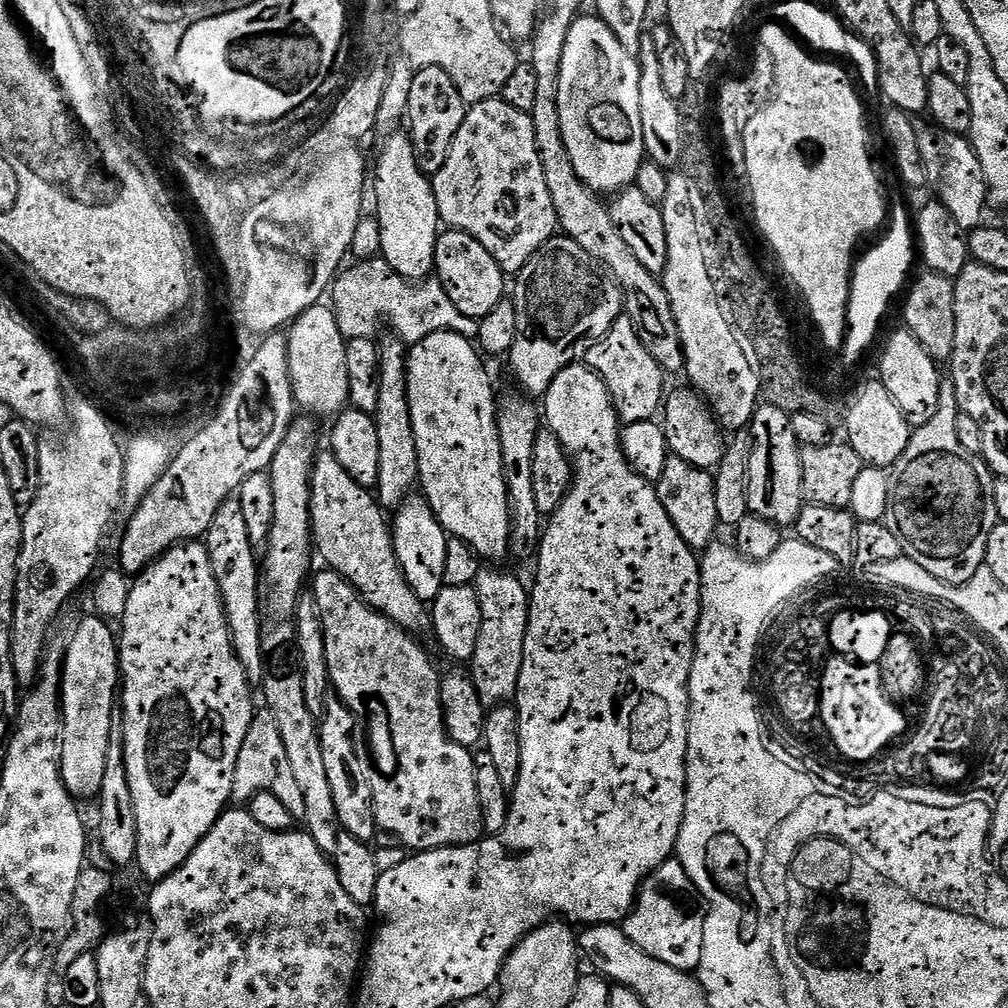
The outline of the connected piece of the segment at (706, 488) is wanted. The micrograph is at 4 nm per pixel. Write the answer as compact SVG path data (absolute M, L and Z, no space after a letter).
M669 455L666 470L662 470L662 478L655 481L654 487L666 514L670 514L670 522L682 534L682 538L693 550L707 550L717 539L716 528L720 524L718 518L718 501L714 498L716 477L707 468L691 465L685 459Z

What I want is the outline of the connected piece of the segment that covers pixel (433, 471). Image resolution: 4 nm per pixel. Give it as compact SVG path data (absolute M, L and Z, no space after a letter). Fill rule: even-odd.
M439 332L430 334L430 338L422 338L422 342L411 345L408 354L408 401L410 402L410 422L414 422L414 442L418 446L418 470L420 479L418 481L419 491L422 493L428 505L434 510L438 522L443 526L449 537L466 542L476 551L476 555L484 562L500 562L496 560L509 559L510 547L508 545L508 529L510 521L508 518L508 498L503 482L504 472L500 468L500 442L498 439L498 426L496 425L496 410L498 407L498 392L492 389L492 380L484 369L485 357L478 351L477 345L457 332ZM476 492L488 492L488 496L479 496Z

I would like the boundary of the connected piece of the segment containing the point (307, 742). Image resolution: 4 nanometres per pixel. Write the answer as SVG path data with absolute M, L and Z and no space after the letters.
M298 674L266 677L264 700L268 703L265 704L267 712L274 714L274 722L278 722L278 731L282 734L282 742L286 745L286 755L290 757L294 779L302 789L302 798L306 798L306 814L302 817L303 827L310 834L310 838L318 842L318 846L325 854L335 853L342 829L338 822L338 810L334 810L334 793L330 790L326 761L322 758L318 720L304 701L302 678Z

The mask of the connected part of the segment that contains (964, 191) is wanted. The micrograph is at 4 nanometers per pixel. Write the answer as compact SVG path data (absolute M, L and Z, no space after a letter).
M935 126L917 127L918 150L922 154L922 162L926 166L926 174L931 191L936 191L939 203L950 210L950 218L958 222L965 230L981 227L980 220L988 208L988 187L986 174L982 174L982 162L978 162L978 154L974 154L972 142L967 136L950 134L950 130L942 130Z

